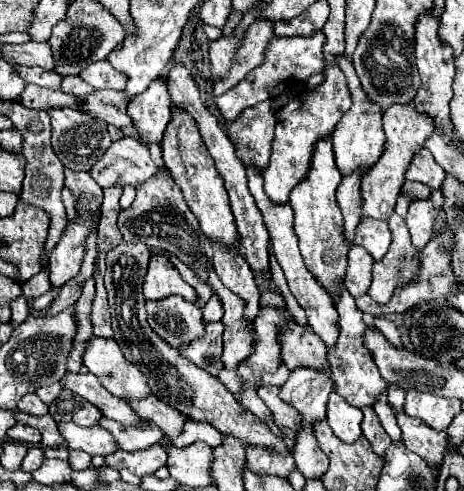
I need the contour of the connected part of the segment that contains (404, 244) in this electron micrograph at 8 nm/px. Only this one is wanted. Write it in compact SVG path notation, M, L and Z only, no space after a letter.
M391 214L389 228L393 234L393 242L389 246L389 252L373 264L373 282L367 290L367 294L377 304L387 304L393 296L393 290L401 284L407 284L415 272L419 272L419 256L421 250L411 244L411 236L407 232L407 224L403 216Z

